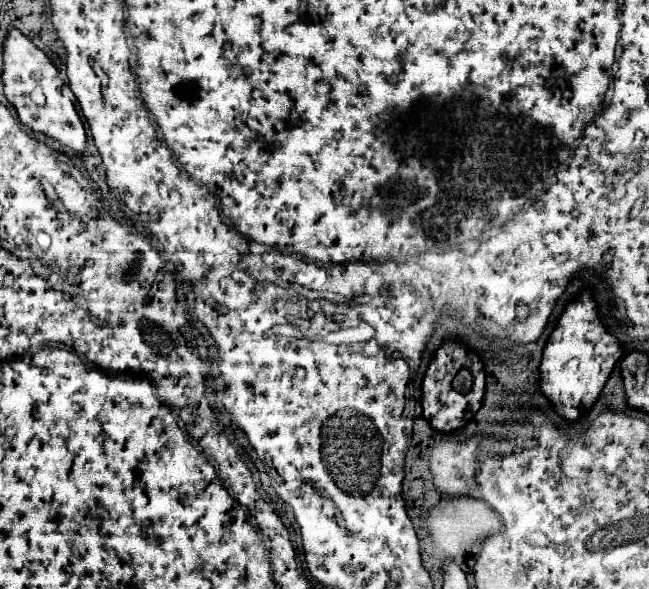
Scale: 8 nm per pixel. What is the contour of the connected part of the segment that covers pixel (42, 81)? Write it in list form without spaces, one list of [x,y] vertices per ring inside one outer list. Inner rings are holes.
[[[13,28],[7,34],[5,46],[3,46],[3,60],[5,60],[5,68],[3,68],[5,96],[15,106],[21,124],[31,128],[37,134],[53,138],[61,142],[63,146],[83,154],[87,138],[85,138],[85,128],[81,124],[79,112],[75,108],[75,96],[71,88],[65,88],[65,80],[61,80],[59,70],[49,62],[45,52],[39,50],[29,38],[25,38],[19,30]],[[37,88],[43,90],[43,100],[41,100],[43,104],[37,104],[31,98],[31,92],[35,92]]]

